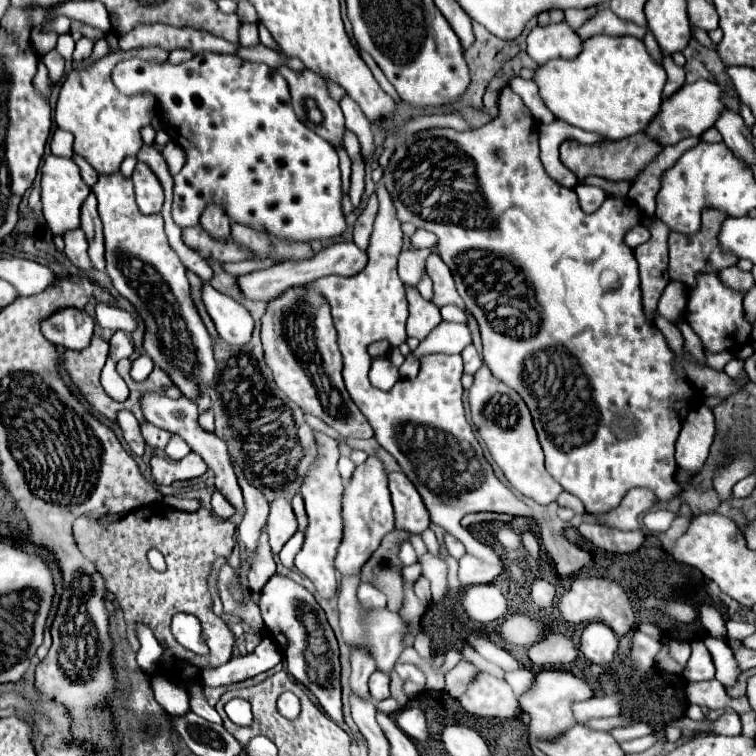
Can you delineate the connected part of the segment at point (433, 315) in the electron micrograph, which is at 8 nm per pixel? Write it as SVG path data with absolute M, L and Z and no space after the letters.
M407 286L407 300L409 300L409 318L407 318L407 336L417 338L423 342L429 332L443 320L439 308L433 302L427 302L415 288Z

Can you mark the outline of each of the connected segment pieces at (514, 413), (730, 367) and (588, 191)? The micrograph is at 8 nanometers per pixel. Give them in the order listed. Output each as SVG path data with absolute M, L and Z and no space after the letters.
M483 366L475 372L475 380L469 390L469 406L471 406L471 420L479 436L487 444L493 460L504 472L506 479L511 482L511 486L539 504L553 502L563 492L563 488L545 470L543 450L537 440L537 432L533 430L531 414L523 398L515 390L509 390L509 386L493 378L493 374L489 374L489 370Z
M739 358L731 360L731 362L723 368L723 372L725 372L727 376L731 376L731 378L743 378L743 360L739 360Z
M577 184L575 192L579 196L579 204L581 204L581 210L585 214L593 214L605 200L605 192L601 188L597 188L597 186L581 186L581 184Z

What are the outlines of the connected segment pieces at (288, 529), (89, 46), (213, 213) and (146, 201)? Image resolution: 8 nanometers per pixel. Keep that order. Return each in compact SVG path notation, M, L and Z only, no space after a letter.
M273 500L271 512L267 520L267 534L269 534L269 546L273 554L279 554L285 542L297 532L297 520L291 510L291 504L287 500Z
M83 36L83 38L77 42L77 46L75 46L73 60L85 60L85 58L91 56L91 52L93 52L93 40L89 40L89 38Z
M209 206L205 214L201 216L201 228L215 240L227 240L229 238L229 218L225 218L221 206Z
M137 162L131 180L135 184L135 196L137 196L139 210L143 214L161 212L164 203L163 188L157 182L157 176L149 170L149 166L145 166L143 162Z

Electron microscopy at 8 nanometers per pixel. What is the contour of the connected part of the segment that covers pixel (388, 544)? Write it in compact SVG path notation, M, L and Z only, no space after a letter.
M391 532L383 538L381 546L373 554L373 558L365 564L361 572L361 580L369 580L387 596L387 608L391 612L399 612L403 604L403 578L401 578L401 560L399 546L407 540L407 534Z

